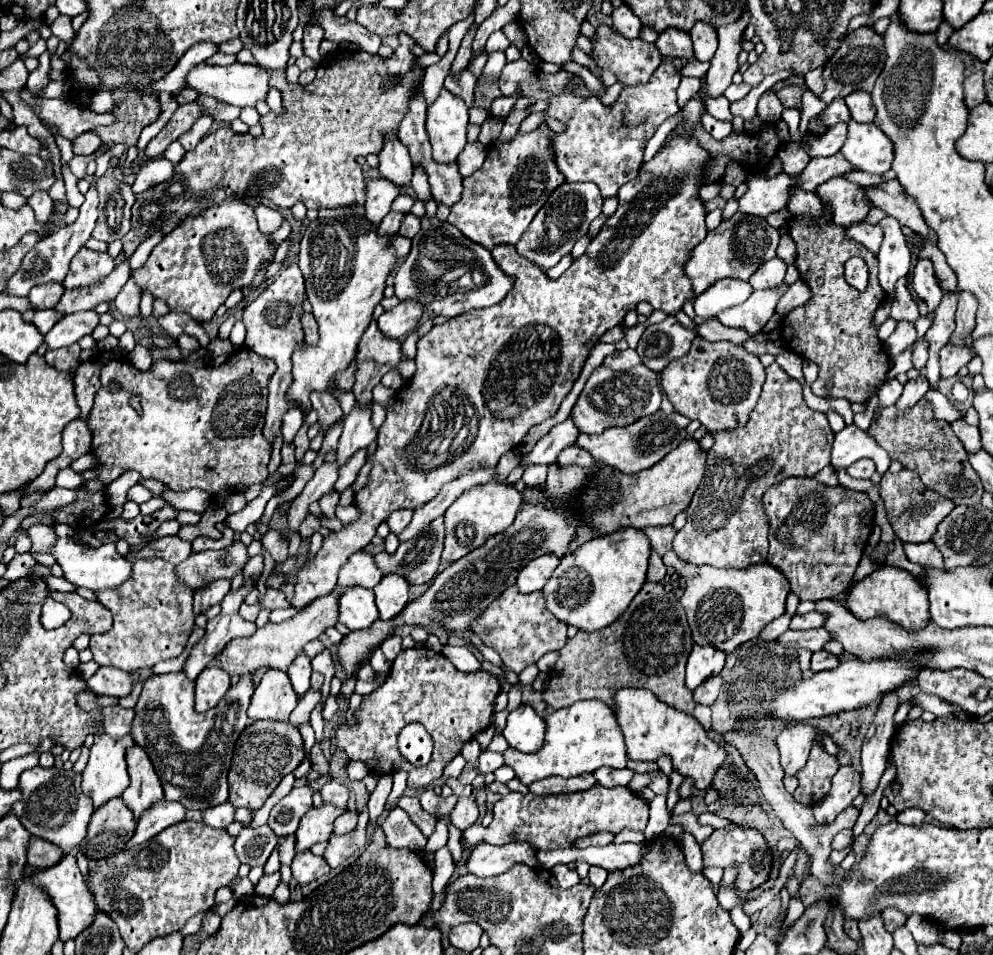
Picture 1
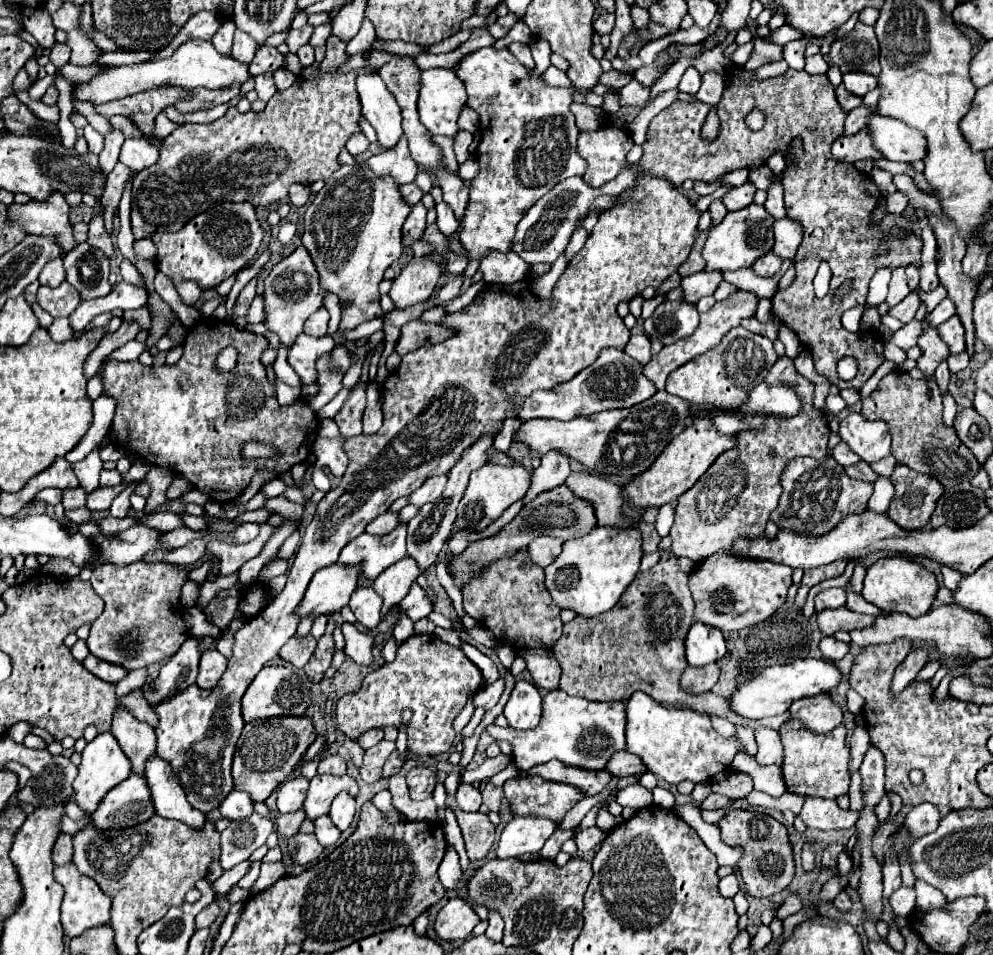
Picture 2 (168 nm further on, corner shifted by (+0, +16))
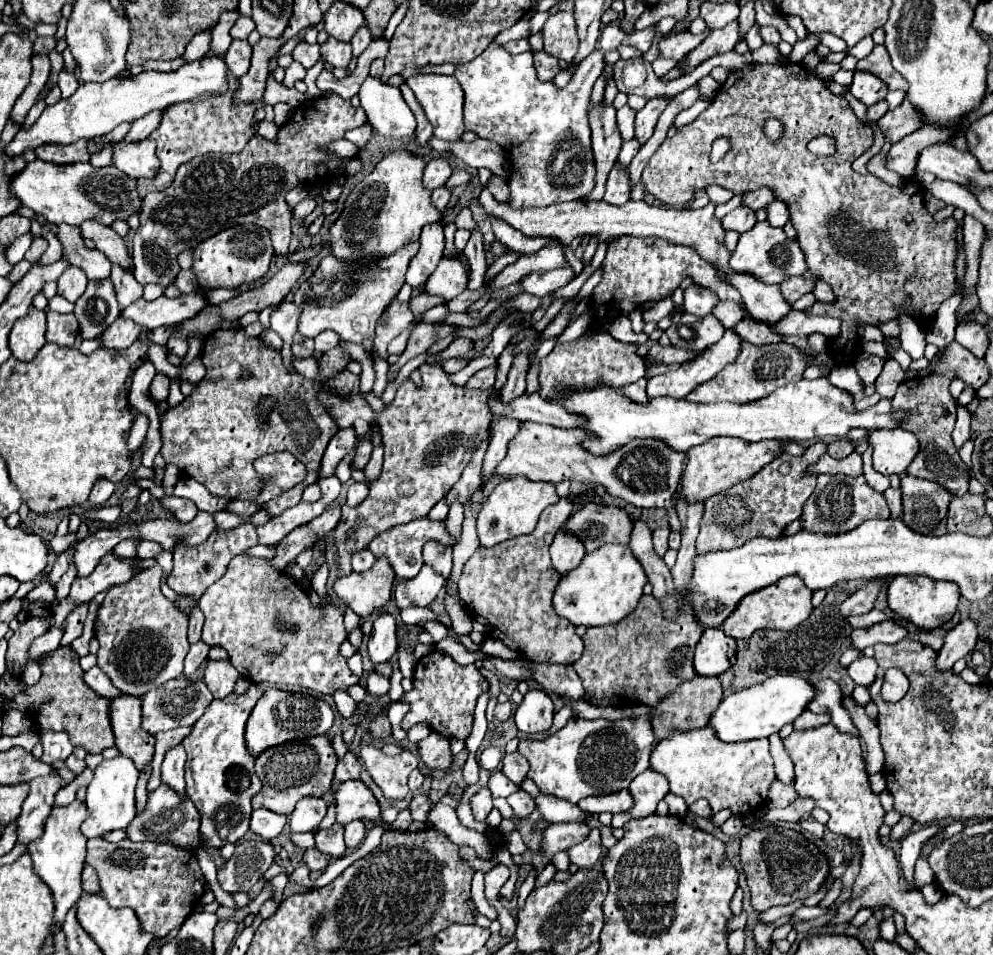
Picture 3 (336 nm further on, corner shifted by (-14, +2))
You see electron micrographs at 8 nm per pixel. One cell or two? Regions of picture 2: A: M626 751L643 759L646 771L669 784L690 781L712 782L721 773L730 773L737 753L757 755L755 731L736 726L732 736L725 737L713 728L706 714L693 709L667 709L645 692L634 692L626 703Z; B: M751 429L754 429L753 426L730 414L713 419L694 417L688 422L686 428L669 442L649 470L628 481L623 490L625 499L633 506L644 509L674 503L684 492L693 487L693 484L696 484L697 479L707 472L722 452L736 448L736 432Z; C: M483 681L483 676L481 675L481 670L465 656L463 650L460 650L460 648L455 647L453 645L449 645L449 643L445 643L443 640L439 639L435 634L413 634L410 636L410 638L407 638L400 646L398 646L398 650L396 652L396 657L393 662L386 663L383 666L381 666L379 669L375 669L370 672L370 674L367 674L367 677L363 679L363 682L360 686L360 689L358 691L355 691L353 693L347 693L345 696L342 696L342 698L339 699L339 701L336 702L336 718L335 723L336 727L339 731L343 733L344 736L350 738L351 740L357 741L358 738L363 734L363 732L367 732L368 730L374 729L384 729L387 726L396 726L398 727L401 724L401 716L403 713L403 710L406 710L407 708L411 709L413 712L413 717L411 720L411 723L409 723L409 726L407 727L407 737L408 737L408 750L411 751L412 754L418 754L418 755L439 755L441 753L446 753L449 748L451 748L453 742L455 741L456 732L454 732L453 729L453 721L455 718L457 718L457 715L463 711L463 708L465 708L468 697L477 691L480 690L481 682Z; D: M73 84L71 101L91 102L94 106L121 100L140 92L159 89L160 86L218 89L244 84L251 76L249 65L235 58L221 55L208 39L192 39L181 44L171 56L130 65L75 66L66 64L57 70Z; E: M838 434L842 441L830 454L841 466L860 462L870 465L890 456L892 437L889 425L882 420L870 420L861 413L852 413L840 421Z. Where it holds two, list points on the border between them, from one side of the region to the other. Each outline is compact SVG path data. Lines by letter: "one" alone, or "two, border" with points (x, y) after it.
A: one
B: two, border (712, 419), (712, 424), (720, 433), (735, 434)
C: one
D: two, border (101, 65), (100, 70), (87, 81), (76, 81), (73, 84)
E: two, border (841, 441), (852, 450), (861, 461)

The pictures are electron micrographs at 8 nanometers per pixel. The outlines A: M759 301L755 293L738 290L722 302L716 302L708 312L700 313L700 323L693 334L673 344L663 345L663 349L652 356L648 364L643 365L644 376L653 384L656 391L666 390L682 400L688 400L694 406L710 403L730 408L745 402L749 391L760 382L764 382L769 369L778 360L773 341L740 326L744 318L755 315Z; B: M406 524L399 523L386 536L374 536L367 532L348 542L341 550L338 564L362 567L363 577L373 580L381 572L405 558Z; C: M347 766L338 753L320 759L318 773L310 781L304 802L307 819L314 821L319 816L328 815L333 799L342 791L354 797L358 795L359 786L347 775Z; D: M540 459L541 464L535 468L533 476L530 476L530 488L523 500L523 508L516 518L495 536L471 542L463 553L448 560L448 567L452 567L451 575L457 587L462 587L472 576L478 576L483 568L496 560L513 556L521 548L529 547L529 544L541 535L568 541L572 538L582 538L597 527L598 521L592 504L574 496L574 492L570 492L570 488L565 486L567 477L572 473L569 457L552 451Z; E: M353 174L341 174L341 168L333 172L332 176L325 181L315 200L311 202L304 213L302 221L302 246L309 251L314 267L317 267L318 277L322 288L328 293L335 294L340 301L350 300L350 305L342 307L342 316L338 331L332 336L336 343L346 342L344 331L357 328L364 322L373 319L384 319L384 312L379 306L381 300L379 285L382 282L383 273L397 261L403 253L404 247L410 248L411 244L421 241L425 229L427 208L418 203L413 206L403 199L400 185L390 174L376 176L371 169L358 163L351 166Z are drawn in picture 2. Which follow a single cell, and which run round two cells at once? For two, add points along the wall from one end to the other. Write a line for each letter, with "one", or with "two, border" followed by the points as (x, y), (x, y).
A: two, border (739, 325), (733, 327), (719, 343), (705, 353), (677, 367), (667, 377), (666, 389)
B: one
C: two, border (318, 773), (332, 774), (345, 774)
D: two, border (564, 485), (561, 484), (543, 491), (523, 505)
E: two, border (412, 206), (401, 226), (401, 243), (404, 246)

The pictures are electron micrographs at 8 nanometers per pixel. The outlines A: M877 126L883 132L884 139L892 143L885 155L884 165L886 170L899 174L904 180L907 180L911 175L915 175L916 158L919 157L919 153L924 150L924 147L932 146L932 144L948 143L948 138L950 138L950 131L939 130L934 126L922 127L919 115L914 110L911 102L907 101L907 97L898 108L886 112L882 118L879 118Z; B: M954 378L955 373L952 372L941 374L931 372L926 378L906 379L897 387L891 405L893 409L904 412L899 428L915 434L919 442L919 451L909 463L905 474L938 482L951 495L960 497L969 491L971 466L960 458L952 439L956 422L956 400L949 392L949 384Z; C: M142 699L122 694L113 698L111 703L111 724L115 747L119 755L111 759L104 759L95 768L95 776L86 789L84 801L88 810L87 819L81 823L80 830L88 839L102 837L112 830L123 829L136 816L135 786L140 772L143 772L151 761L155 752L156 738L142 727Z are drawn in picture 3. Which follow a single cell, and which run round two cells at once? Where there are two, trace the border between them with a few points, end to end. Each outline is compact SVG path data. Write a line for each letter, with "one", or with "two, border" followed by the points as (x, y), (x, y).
A: two, border (921, 127), (906, 135), (892, 143)
B: one
C: two, border (120, 752), (122, 755), (126, 755), (140, 771)

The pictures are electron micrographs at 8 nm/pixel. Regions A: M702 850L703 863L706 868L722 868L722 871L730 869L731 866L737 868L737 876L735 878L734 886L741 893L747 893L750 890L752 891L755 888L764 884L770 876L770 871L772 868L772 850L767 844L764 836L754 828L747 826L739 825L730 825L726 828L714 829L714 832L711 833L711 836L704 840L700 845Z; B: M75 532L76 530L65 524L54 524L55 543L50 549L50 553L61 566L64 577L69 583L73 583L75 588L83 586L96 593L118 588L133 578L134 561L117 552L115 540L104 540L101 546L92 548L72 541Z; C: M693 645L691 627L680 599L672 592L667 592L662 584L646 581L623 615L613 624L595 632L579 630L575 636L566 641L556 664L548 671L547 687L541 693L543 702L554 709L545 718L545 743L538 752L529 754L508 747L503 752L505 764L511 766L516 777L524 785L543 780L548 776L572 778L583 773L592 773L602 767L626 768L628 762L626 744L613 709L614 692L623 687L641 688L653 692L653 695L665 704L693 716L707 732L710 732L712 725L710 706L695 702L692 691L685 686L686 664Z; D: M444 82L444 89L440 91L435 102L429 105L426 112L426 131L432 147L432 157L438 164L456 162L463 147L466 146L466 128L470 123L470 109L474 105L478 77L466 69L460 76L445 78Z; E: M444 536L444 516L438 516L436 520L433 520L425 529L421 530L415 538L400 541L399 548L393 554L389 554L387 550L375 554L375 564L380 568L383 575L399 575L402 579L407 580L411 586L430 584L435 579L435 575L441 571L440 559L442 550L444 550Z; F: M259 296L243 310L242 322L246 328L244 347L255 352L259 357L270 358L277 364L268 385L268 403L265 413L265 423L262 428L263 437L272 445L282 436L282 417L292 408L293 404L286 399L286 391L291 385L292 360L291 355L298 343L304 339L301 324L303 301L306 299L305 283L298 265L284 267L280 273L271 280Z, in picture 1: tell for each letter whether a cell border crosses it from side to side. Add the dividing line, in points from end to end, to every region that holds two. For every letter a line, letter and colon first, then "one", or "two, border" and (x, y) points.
A: one
B: one
C: two, border (612, 708), (601, 700), (589, 698), (554, 710)
D: two, border (444, 89), (456, 95), (469, 109)
E: one
F: one

